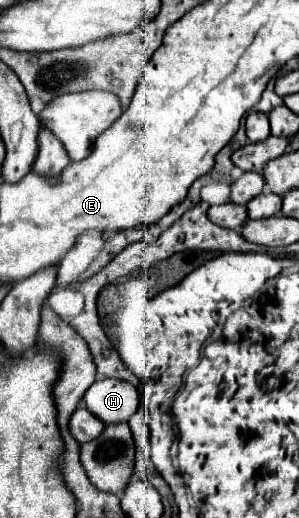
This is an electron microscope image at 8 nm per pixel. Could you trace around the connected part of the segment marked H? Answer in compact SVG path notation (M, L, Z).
M119 379L95 381L83 399L87 409L105 425L129 421L139 405L137 389L131 383Z

